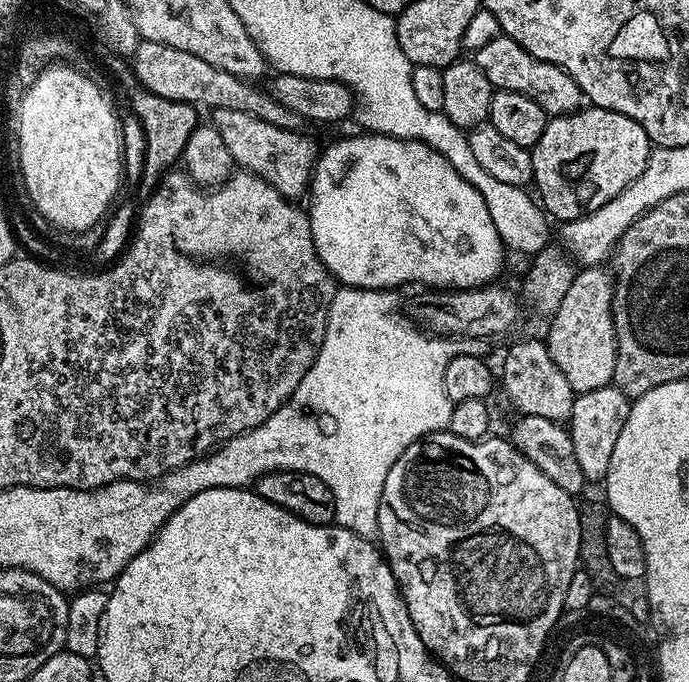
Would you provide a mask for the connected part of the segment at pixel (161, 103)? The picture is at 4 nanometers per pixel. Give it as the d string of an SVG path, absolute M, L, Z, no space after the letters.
M121 71L119 76L121 86L128 88L128 100L132 103L132 108L136 111L141 126L144 127L144 184L145 189L151 190L156 187L160 177L175 165L172 163L183 157L186 142L198 123L197 109L191 104L162 98L146 90L131 71Z

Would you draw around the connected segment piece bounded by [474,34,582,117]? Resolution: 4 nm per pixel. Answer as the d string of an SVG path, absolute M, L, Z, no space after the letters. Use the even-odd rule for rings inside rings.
M499 34L481 49L476 50L474 62L482 70L482 74L486 74L493 89L526 94L531 100L538 102L538 106L542 106L542 110L547 112L549 117L567 116L569 112L575 112L581 107L580 87L578 82L574 82L574 78L570 78L568 72L556 64L537 60L518 42L514 42L506 35Z

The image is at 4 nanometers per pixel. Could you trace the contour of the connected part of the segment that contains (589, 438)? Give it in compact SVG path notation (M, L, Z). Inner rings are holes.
M615 386L582 392L576 396L570 417L570 431L574 454L582 466L585 481L602 482L608 477L610 454L614 454L614 445L618 442L618 434L622 434L622 426L626 426L629 407L630 398Z

